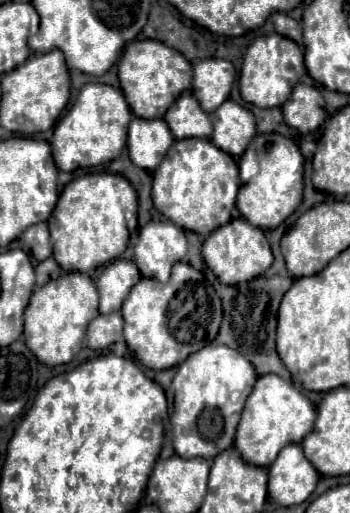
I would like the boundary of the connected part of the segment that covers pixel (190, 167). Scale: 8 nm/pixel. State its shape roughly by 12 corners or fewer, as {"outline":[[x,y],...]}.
{"outline":[[210,139],[172,143],[154,207],[210,235],[230,221],[238,165]]}

